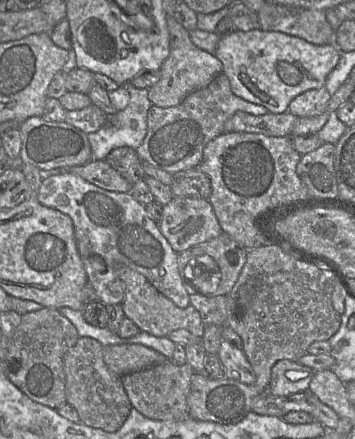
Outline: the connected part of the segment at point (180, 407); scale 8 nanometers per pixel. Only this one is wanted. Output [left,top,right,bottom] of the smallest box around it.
[122,359,193,420]

